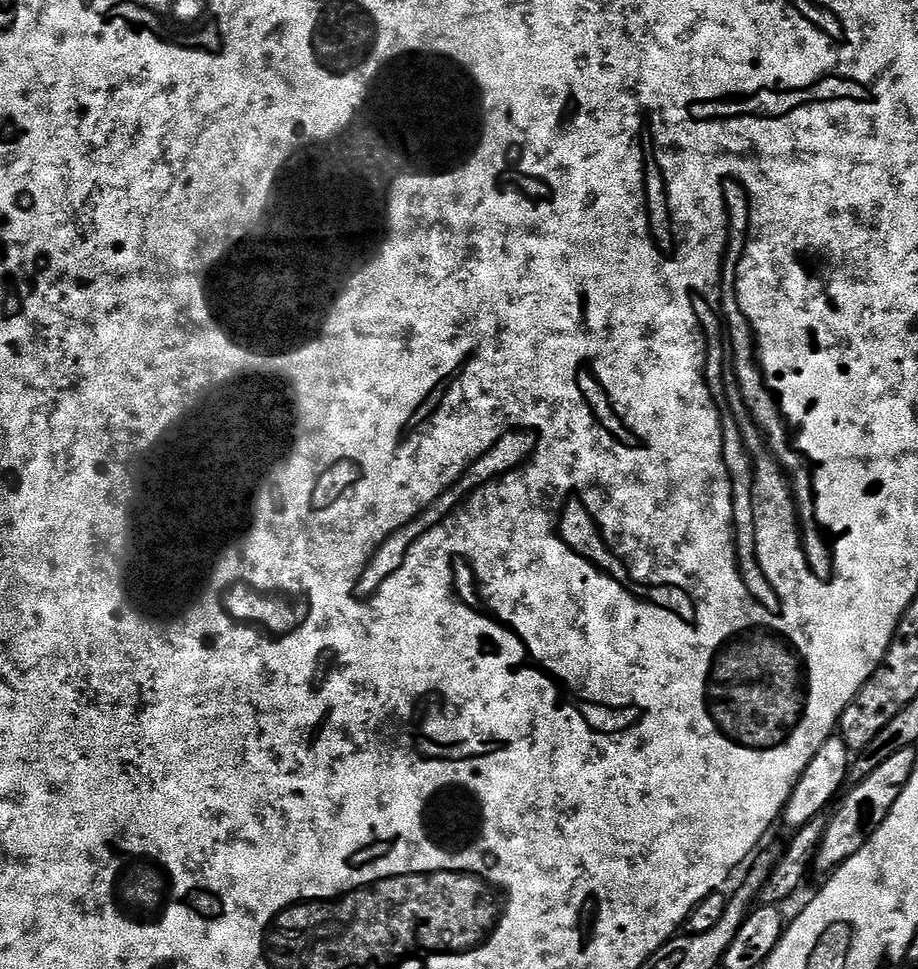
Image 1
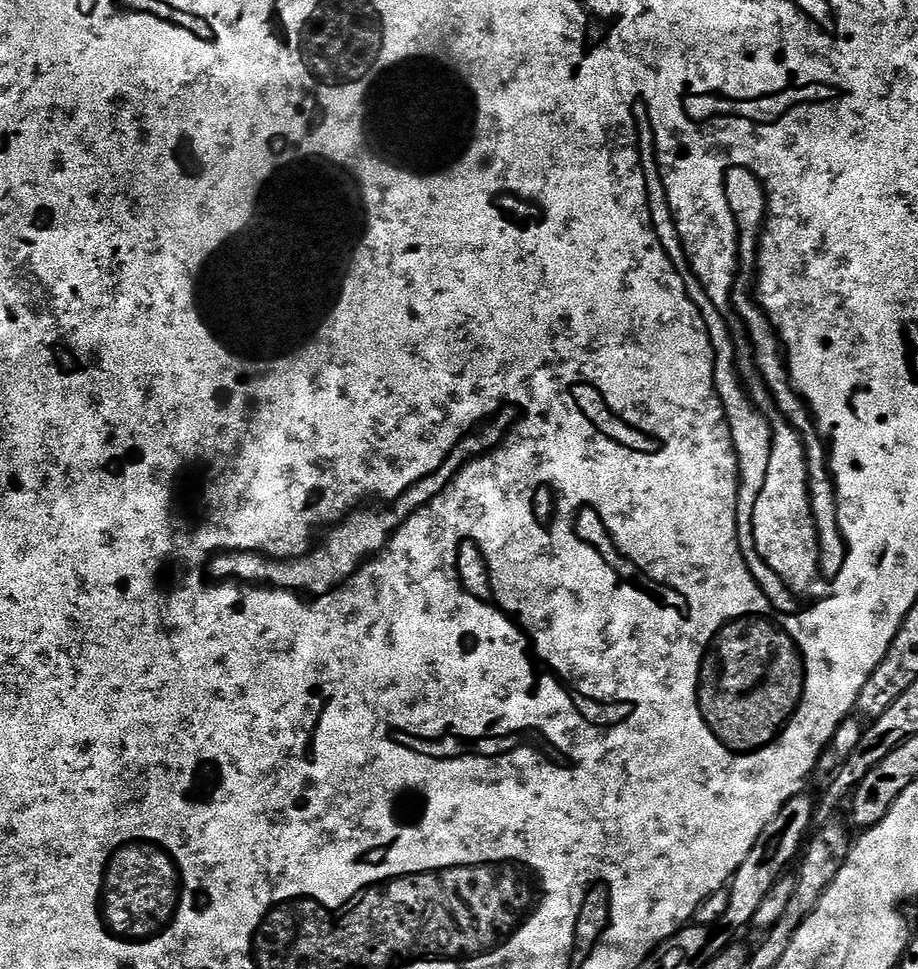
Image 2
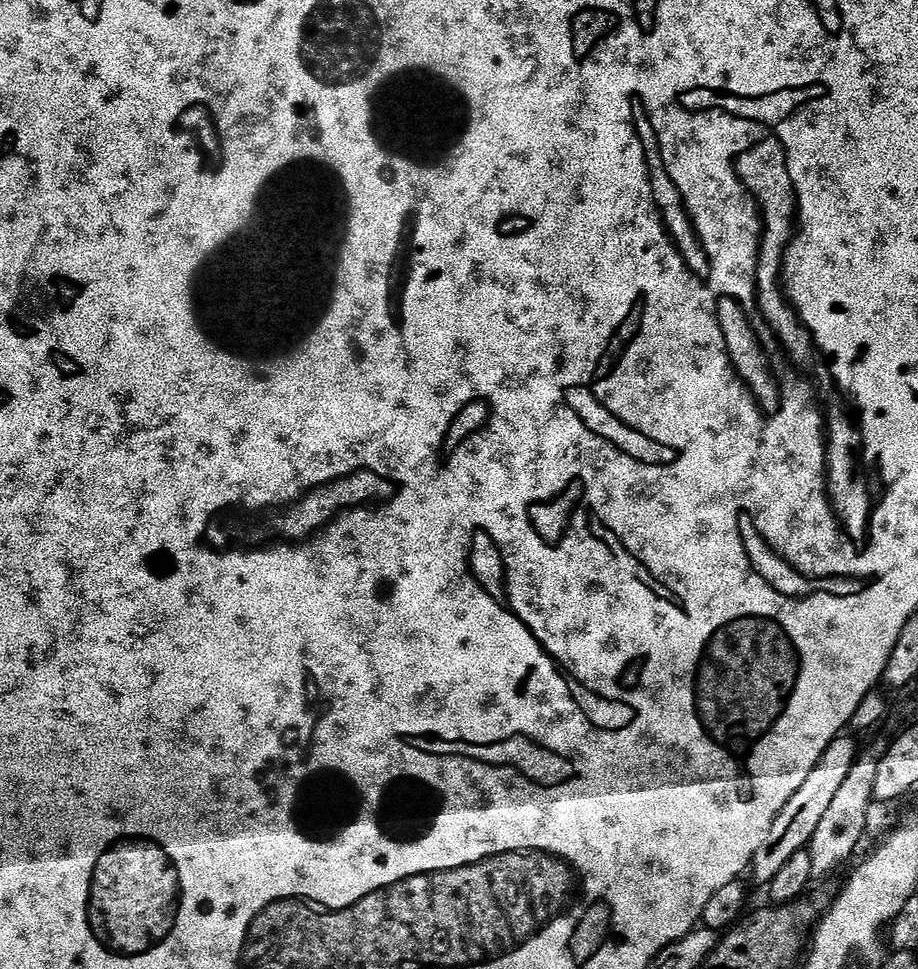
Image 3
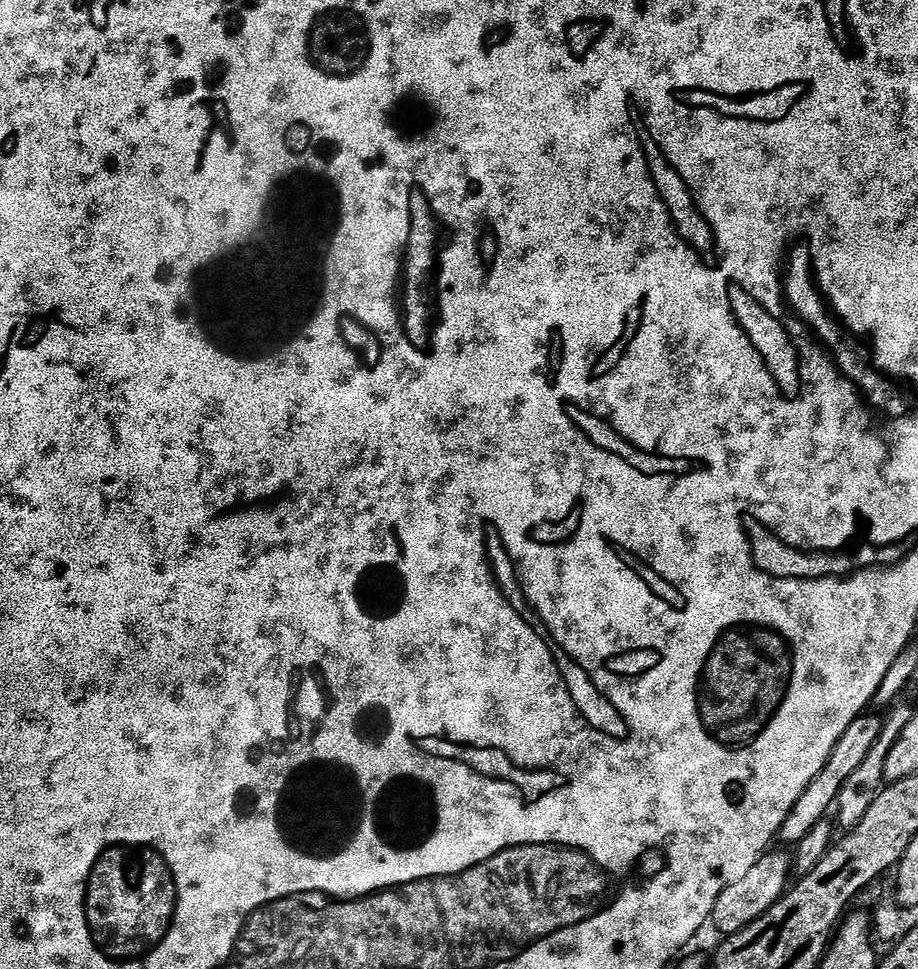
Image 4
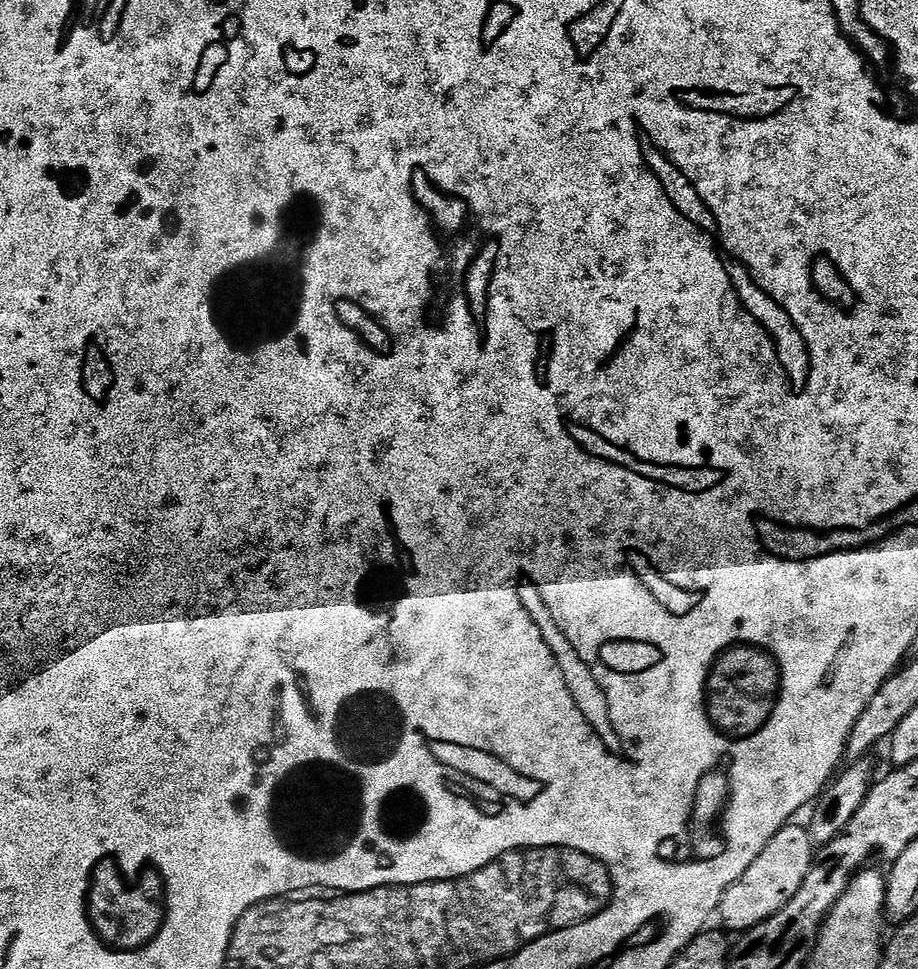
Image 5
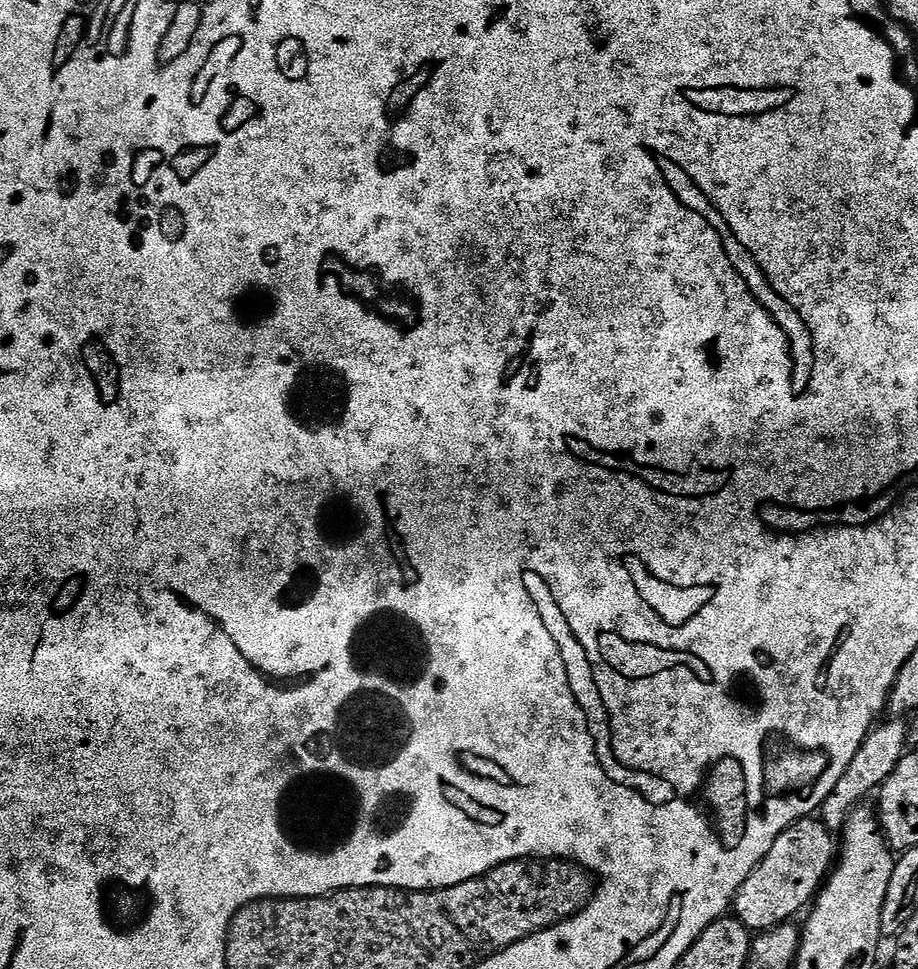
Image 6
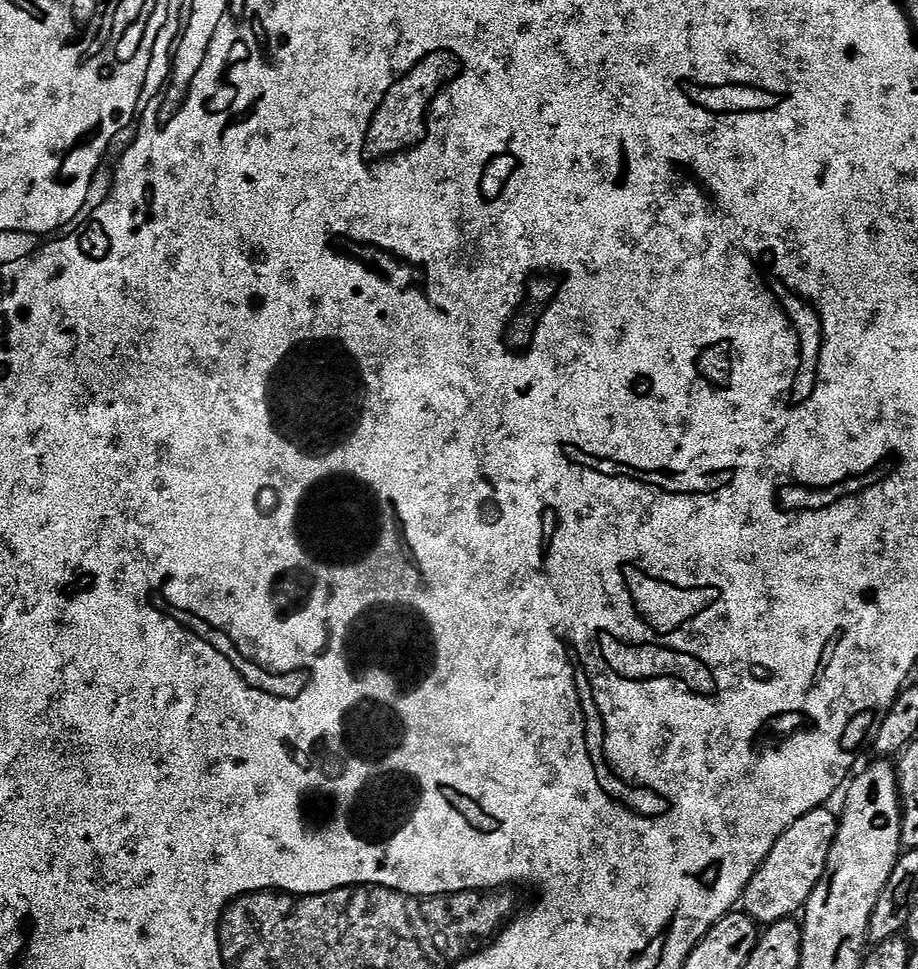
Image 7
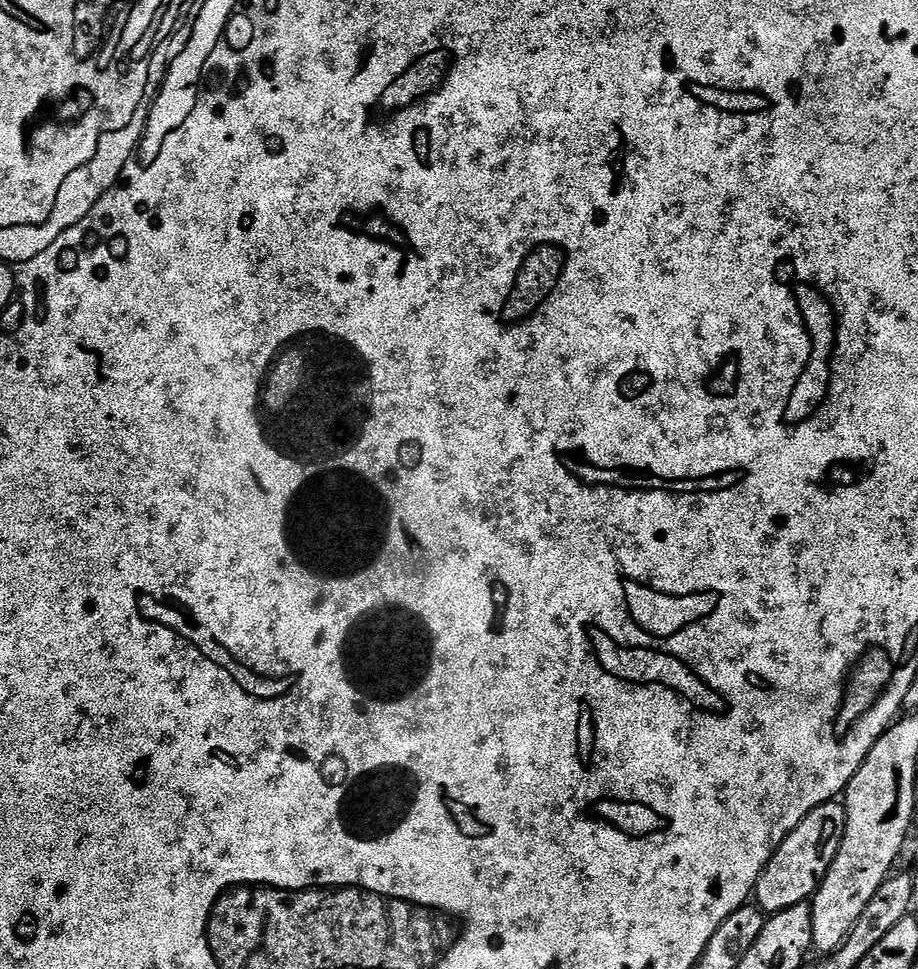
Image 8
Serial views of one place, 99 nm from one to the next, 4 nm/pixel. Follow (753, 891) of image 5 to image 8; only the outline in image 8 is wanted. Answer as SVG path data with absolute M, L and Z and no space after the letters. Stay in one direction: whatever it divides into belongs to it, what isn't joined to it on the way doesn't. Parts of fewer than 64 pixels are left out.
M829 802L806 814L806 818L798 822L798 826L785 838L782 846L778 846L764 868L764 873L758 878L754 900L760 911L771 914L790 910L790 906L809 903L826 878L845 834L846 810L843 803Z

